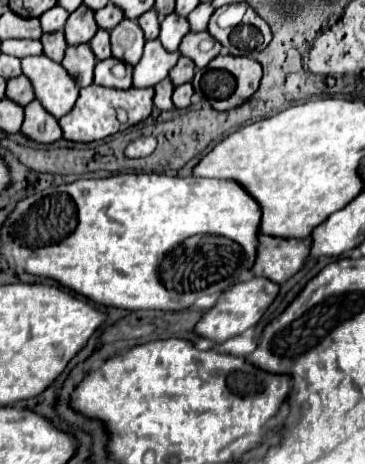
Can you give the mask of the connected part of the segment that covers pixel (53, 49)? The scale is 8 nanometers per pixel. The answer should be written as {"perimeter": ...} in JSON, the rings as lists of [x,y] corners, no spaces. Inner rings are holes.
{"perimeter":[[[53,32],[53,34],[43,34],[41,36],[41,44],[43,44],[43,54],[51,60],[57,60],[61,62],[63,60],[63,54],[65,54],[65,48],[67,48],[67,42],[65,42],[65,36],[63,32]]]}

